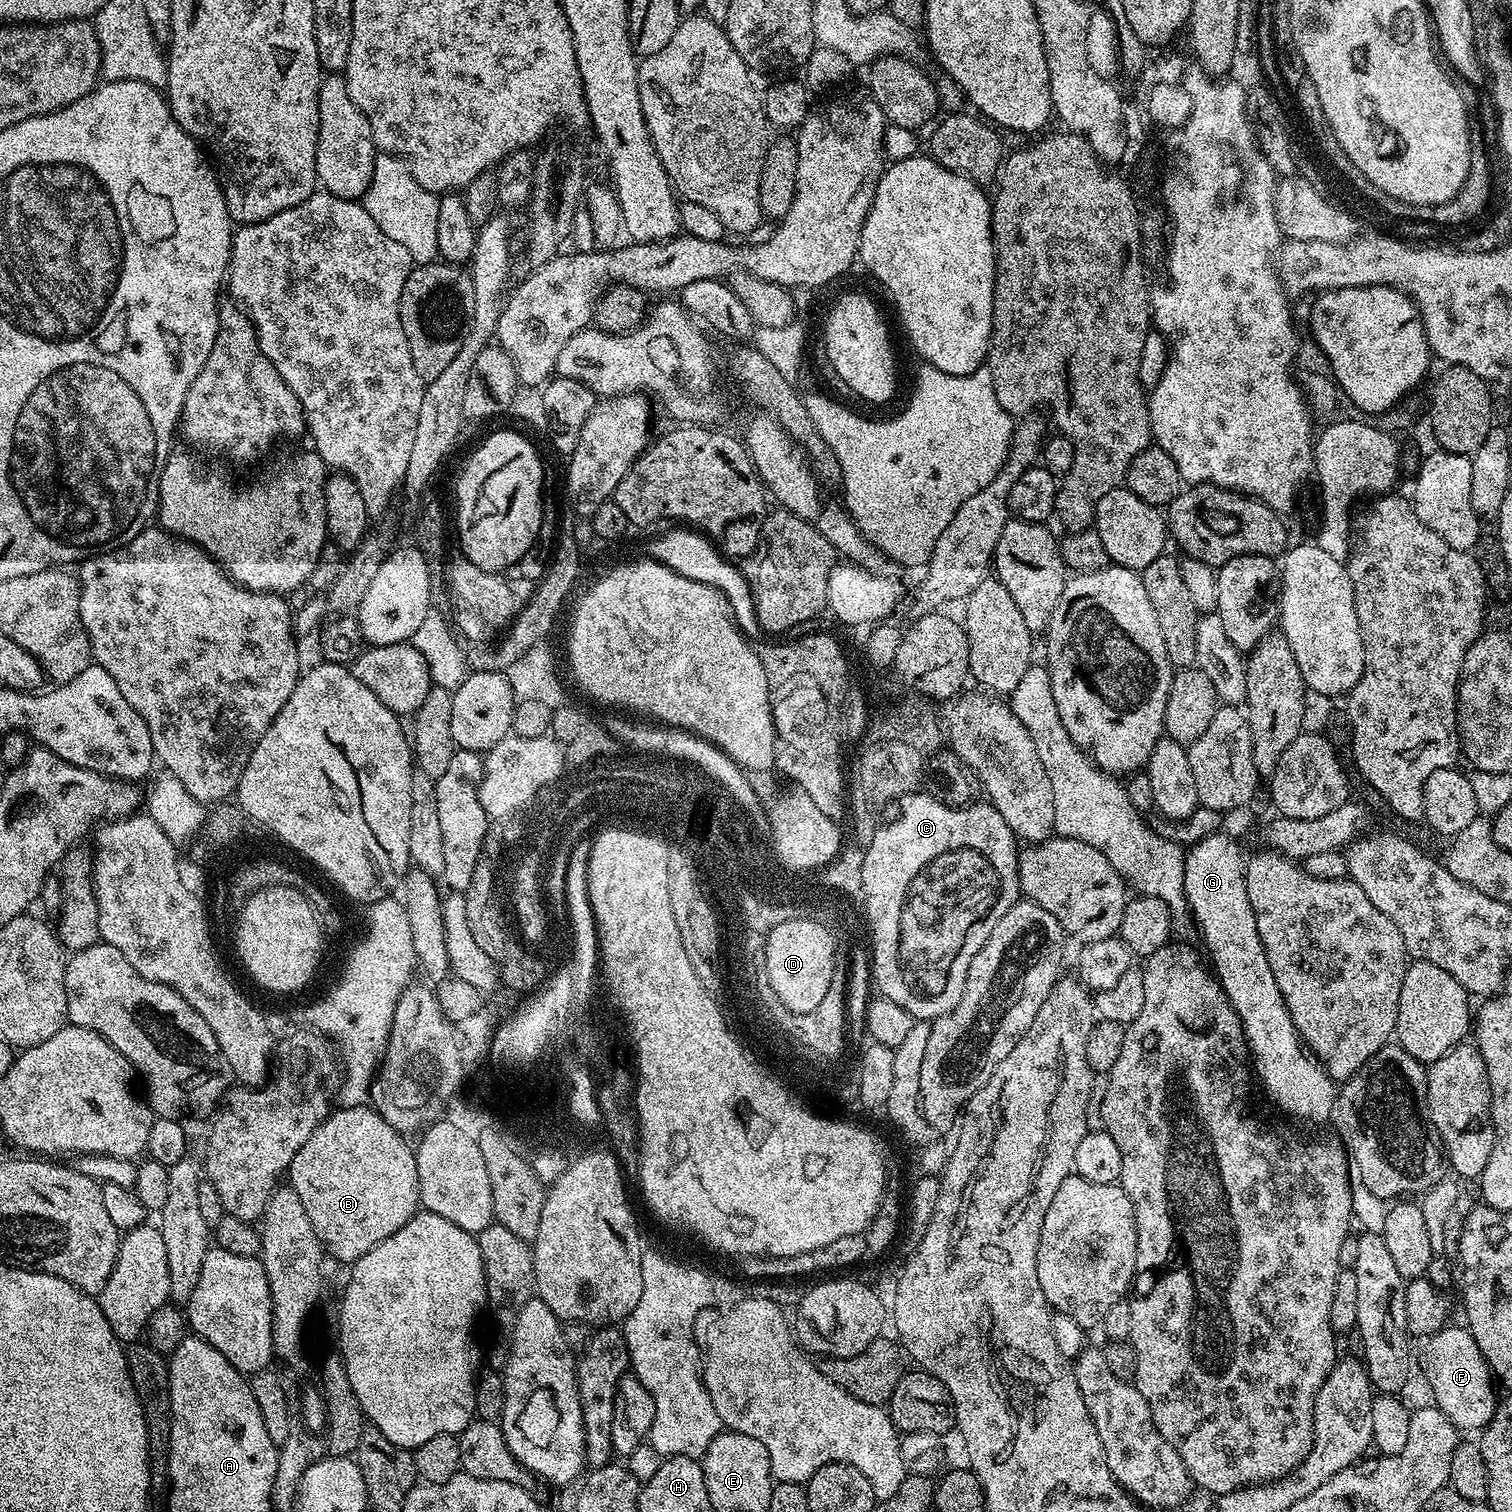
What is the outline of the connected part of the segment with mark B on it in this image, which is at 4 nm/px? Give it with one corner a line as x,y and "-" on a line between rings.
361,1106
359,1108
337,1107
337,1112
325,1115
324,1119
310,1134
310,1138
298,1150
298,1154
294,1154
294,1158
290,1162
286,1171
286,1180
290,1187
298,1194
298,1198
302,1198
302,1206
306,1206
306,1218
310,1218
310,1226
314,1226
316,1237
320,1239
321,1245
336,1260
348,1260
354,1262
358,1258
362,1258
362,1254
369,1252
375,1244
382,1242
386,1238
390,1238
390,1234
394,1234
394,1230
398,1230
402,1226
406,1226
406,1222
411,1216
415,1216
421,1207
420,1191
418,1190
418,1166
416,1165
416,1153
413,1145
407,1144
405,1137
398,1130
394,1130
394,1126
390,1126
390,1122
386,1122
378,1115
376,1109
371,1106

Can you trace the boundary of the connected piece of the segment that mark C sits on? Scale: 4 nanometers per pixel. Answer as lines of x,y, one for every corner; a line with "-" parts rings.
909,794
899,801
900,813
895,813
896,820
896,913
902,914
904,900
908,897
908,888
914,882
914,878
930,863
938,854
954,852
961,848
973,848
992,861
994,870
1000,879
1000,885
1005,894
1020,892
1020,852
1016,843
1018,837
1010,826
1006,826
1006,818
998,814
995,804
991,802
973,802
967,806
949,806
945,801
935,795
920,796
921,794

